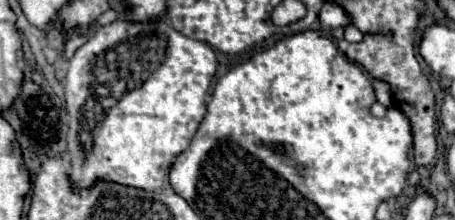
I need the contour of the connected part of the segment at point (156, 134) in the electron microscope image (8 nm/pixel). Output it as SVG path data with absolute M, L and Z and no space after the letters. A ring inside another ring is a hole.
M166 19L152 23L114 21L110 25L98 27L94 37L90 37L70 59L64 79L66 111L70 117L66 143L72 163L72 189L80 193L80 189L92 189L96 181L112 181L146 191L162 189L174 159L190 145L190 139L204 119L206 91L214 71L216 57L212 47L184 37ZM106 59L118 59L118 63L106 65Z

